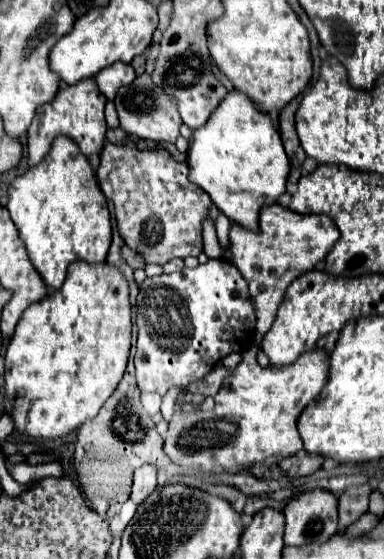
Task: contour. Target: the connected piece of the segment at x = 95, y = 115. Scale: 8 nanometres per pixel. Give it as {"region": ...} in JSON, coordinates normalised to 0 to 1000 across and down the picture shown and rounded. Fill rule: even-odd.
{"region":[[[245,140],[214,143],[208,150],[193,150],[193,154],[167,154],[141,172],[135,182],[94,197],[94,208],[73,233],[73,293],[78,297],[104,293],[115,279],[130,272],[130,261],[151,243],[177,243],[182,250],[193,250],[224,283],[234,283],[240,275],[260,275],[276,254],[276,233],[281,233],[271,218],[271,186],[276,186],[276,175],[255,165]]]}

